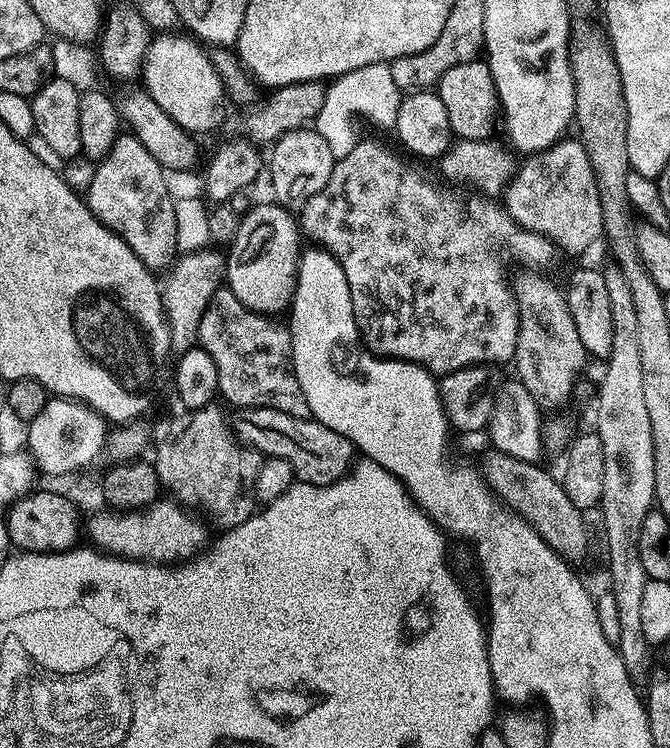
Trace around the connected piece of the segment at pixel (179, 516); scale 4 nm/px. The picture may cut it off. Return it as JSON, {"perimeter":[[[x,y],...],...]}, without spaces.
{"perimeter":[[[171,498],[157,499],[155,504],[139,512],[103,511],[89,520],[87,517],[86,536],[105,554],[145,562],[176,562],[199,553],[205,547],[205,525]]]}

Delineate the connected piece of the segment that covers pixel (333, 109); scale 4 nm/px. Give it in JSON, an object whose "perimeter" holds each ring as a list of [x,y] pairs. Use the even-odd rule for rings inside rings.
{"perimeter":[[[387,63],[358,66],[358,70],[350,70],[335,77],[327,85],[327,90],[322,110],[318,110],[316,115],[314,127],[318,134],[322,134],[322,138],[326,138],[326,146],[330,146],[336,161],[346,158],[346,154],[350,154],[350,150],[354,150],[358,143],[356,116],[366,116],[388,130],[395,129],[402,90],[394,86],[394,77],[390,75]]]}

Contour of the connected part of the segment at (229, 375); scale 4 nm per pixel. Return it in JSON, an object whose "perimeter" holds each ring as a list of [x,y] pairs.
{"perimeter":[[[222,286],[210,298],[200,323],[199,347],[214,358],[218,369],[218,393],[241,408],[273,408],[294,418],[312,415],[310,402],[298,386],[292,365],[292,339],[287,327],[279,319],[250,310]]]}

